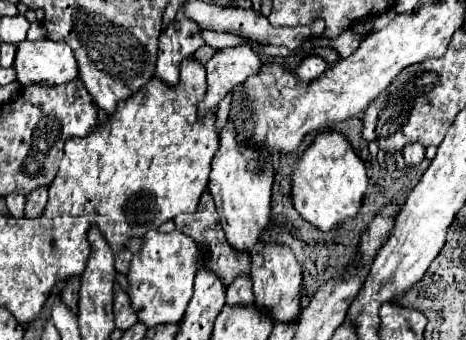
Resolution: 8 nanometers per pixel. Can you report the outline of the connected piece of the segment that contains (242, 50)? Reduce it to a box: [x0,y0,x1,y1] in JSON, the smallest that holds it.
[200,46,262,120]

